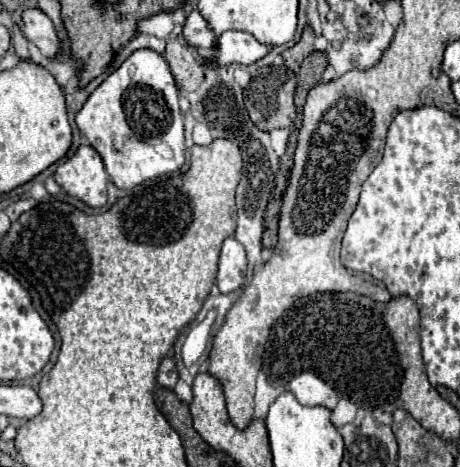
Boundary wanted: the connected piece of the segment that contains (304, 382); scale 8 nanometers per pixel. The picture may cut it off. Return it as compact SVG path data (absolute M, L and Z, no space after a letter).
M312 372L298 374L290 382L288 388L296 394L298 402L304 406L324 406L324 408L332 410L338 404L338 394Z

